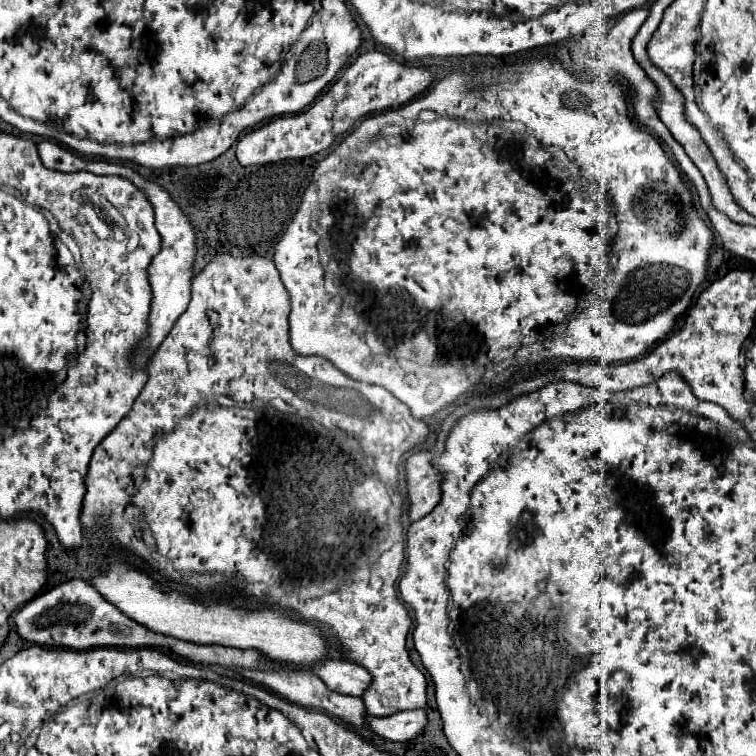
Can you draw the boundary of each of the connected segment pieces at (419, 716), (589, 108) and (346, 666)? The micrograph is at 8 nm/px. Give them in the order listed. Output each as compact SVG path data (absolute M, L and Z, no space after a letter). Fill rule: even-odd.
M415 709L415 711L399 711L387 717L371 717L367 715L365 719L367 727L375 733L381 735L389 741L409 741L413 737L417 737L423 727L427 725L427 717L423 709Z
M545 57L545 59L537 59L537 61L527 61L527 63L515 63L515 65L505 65L505 67L473 67L473 69L469 69L469 71L453 71L453 73L449 73L449 75L445 75L445 77L443 77L443 79L441 79L441 81L439 81L439 83L437 83L437 85L435 85L435 87L433 87L433 89L429 89L429 90L428 90L428 91L427 91L427 92L425 92L425 93L424 93L424 94L423 94L423 95L421 95L421 96L419 96L419 97L418 97L418 98L416 98L416 99L414 99L414 100L412 100L412 101L413 101L413 102L409 102L409 103L407 103L407 104L405 104L405 105L403 105L403 106L401 106L401 107L399 107L399 108L396 108L396 109L388 109L388 110L386 110L386 111L383 111L383 113L380 113L380 114L376 114L376 115L373 115L373 116L370 116L370 117L367 117L367 118L368 118L368 119L365 119L365 120L363 120L363 121L362 121L362 123L361 123L361 125L359 125L359 127L357 127L357 129L355 129L355 130L354 130L354 131L353 131L353 132L352 132L352 133L349 133L349 134L348 134L348 135L347 135L347 137L345 137L345 138L344 138L344 139L343 139L343 141L342 141L342 142L341 142L341 143L340 143L340 144L339 144L339 145L338 145L338 146L337 146L337 147L335 147L335 148L333 148L333 153L331 153L331 155L329 155L329 157L325 157L325 159L323 159L323 161L319 161L319 165L317 165L317 169L316 169L316 168L315 168L315 172L314 172L314 173L313 173L313 178L312 178L312 181L311 181L311 183L310 183L310 185L309 185L309 187L308 187L308 188L307 188L307 190L306 190L306 191L305 191L305 193L304 193L304 195L303 195L303 198L302 198L302 203L301 203L301 205L299 205L299 209L297 209L297 213L295 213L295 215L293 215L293 219L291 219L291 223L289 223L289 225L287 225L287 229L285 229L285 233L283 233L283 237L281 237L281 239L279 239L279 243L277 243L277 245L275 245L275 255L273 255L273 261L275 261L275 267L277 267L277 271L279 271L279 273L281 273L281 281L283 281L283 285L285 285L285 289L287 289L287 293L289 293L289 299L291 299L291 313L289 313L289 343L291 343L291 347L293 347L293 349L295 349L295 351L297 351L297 353L301 353L301 355L321 355L321 357L325 357L325 359L329 359L329 361L331 361L331 363L333 363L333 365L335 365L335 367L337 367L337 369L341 369L341 371L343 371L343 373L345 373L345 375L349 375L349 377L353 377L353 379L357 379L357 381L363 381L363 383L371 383L371 385L381 385L381 387L385 387L385 389L387 389L387 391L389 391L389 393L393 393L393 395L395 395L395 397L397 397L397 399L399 399L399 401L403 401L403 403L405 403L405 405L407 405L407 407L409 407L409 409L411 409L411 413L413 413L413 417L415 417L415 419L425 419L425 417L431 417L431 415L435 415L435 413L437 413L437 411L441 411L441 409L443 409L443 407L447 407L447 405L451 405L451 403L453 403L453 401L455 401L455 399L457 399L457 397L459 397L459 396L461 396L461 395L463 395L463 394L464 394L464 393L467 393L467 392L468 392L468 391L469 391L469 390L471 390L471 389L472 389L472 388L474 388L474 387L476 387L476 385L478 385L478 384L480 384L480 383L482 383L482 384L485 384L485 385L487 385L487 386L489 386L489 387L493 387L493 388L494 388L494 389L498 389L498 388L500 388L500 387L502 387L502 386L504 386L504 385L505 385L505 384L506 384L506 383L507 383L507 382L508 382L508 381L509 381L509 380L510 380L510 379L511 379L511 377L512 377L512 376L513 376L513 375L514 375L514 374L515 374L515 372L516 372L516 371L518 371L518 370L521 370L521 371L524 371L524 370L525 370L525 371L527 371L527 370L529 370L529 369L530 369L530 366L531 366L531 364L532 364L532 363L531 363L531 361L532 361L532 360L527 360L527 359L526 359L526 358L525 358L525 357L528 357L528 356L526 356L526 355L523 355L523 354L525 354L525 353L523 353L523 350L522 350L522 348L523 348L523 347L525 347L525 346L527 346L527 347L529 347L529 346L531 346L531 347L533 347L533 346L534 346L534 345L535 345L535 344L537 344L537 343L544 343L544 345L545 345L545 347L546 347L546 348L547 348L547 349L555 349L555 350L561 350L561 352L560 352L560 357L557 357L557 358L559 358L559 359L573 359L573 361L579 361L579 362L581 362L581 361L589 361L589 360L594 360L594 361L597 361L597 362L602 362L602 363L607 363L607 364L612 364L612 363L618 363L618 362L625 362L625 361L631 361L631 359L637 359L637 357L639 357L639 355L643 355L643 353L647 353L647 349L649 349L649 347L651 347L651 345L655 345L655 343L657 343L657 341L659 341L659 339L665 339L665 337L667 337L667 335L669 335L669 331L671 331L671 329L673 329L673 325L675 325L675 323L677 323L677 319L679 319L679 317L681 317L681 315L683 315L683 313L685 313L685 309L687 309L687 307L689 307L689 305L691 305L691 299L693 299L693 295L695 295L695 291L697 291L697 287L699 287L699 285L701 285L701 283L703 283L703 281L705 281L705 277L707 277L707 267L709 267L709 249L711 249L711 245L713 245L713 231L711 231L711 229L709 229L709 227L707 227L707 225L705 225L705 221L703 221L703 219L701 219L701 217L699 217L699 211L697 211L697 207L695 207L695 205L693 205L693 197L691 197L691 191L689 191L689 187L687 187L687 185L685 185L685 183L683 183L683 179L681 179L681 175L679 175L679 171L677 171L677 169L675 169L675 165L673 165L673 163L671 163L671 161L669 161L669 157L667 157L667 153L665 153L665 151L663 151L663 147L661 147L661 145L659 145L659 141L657 141L657 139L655 139L655 137L653 137L653 135L649 135L649 133L647 133L647 131L645 131L645 129L643 129L643 127L639 127L639 125L637 125L637 123L633 123L633 121L631 121L631 117L629 117L629 109L627 109L627 97L625 97L625 91L623 91L623 87L621 87L621 85L619 85L619 83L617 83L617 81L615 81L615 79L593 79L593 81L581 81L581 79L577 79L577 77L575 77L575 75L573 75L573 73L569 73L569 71L567 71L567 69L565 69L565 67L563 67L563 65L561 65L561 63L559 63L559 61L555 61L555 59L549 59L549 57ZM513 138L514 138L514 139L516 139L516 140L521 140L521 139L522 139L522 142L523 142L523 143L525 143L525 145L523 145L523 146L522 146L522 148L521 148L521 153L519 153L519 155L517 155L517 153L515 153L515 155L513 155L513 153L509 153L509 149L507 149L507 145L509 145L509 141L511 141L511 139L513 139ZM331 204L334 204L334 208L335 208L335 209L337 209L337 210L338 210L338 209L342 209L342 208L344 208L344 207L345 207L345 213L347 213L347 217L349 217L349 219L347 219L347 223L345 223L345 225L343 225L343 223L337 223L337 229L335 229L335 223L333 223L333 221L335 221L335 215L331 215L331 211L329 211L329 213L327 213L327 211L325 211L325 213L323 213L323 215L321 215L321 212L323 212L323 211L322 211L322 210L321 210L321 206L327 206L327 207L328 207L328 209L329 209L329 206L331 206ZM609 209L610 209L610 213L611 213L611 214L613 214L613 215L615 215L615 219L616 219L616 221L617 221L617 223L619 223L619 233L617 233L617 231L618 231L618 229L615 229L615 228L614 228L614 227L610 227L610 225L611 225L611 222L613 222L613 221L609 221L609 220L610 220L610 219L609 219ZM317 218L319 218L319 225L321 225L321 227L323 227L323 229L327 229L327 231L329 231L329 233L331 233L331 235L333 235L333 231L337 231L337 235L335 235L335 239L333 239L333 241L335 241L335 245L337 245L337 261L339 261L339 269L340 269L340 270L339 270L339 271L337 271L337 272L333 272L333 271L331 271L331 270L329 270L329 269L327 269L327 266L328 266L328 264L327 264L327 263L329 263L329 261L330 261L330 258L322 258L322 250L323 250L323 249L324 249L324 248L323 248L323 247L321 247L321 246L320 246L320 244L321 244L321 242L320 242L320 241L319 241L319 240L323 240L323 239L324 239L324 238L325 238L325 237L326 237L326 236L327 236L327 235L328 235L328 233L327 233L327 232L324 232L324 231L323 231L323 230L322 230L322 228L321 228L321 227L320 227L320 231L319 231L319 230L318 230L318 227L317 227L317 226L316 226L316 225L317 225ZM348 289L349 289L349 292L350 292L350 291L351 291L351 293L349 293L349 301L350 301L350 302L343 302L343 306L342 306L342 308L343 308L343 307L346 307L346 308L345 308L345 309L343 309L343 310L342 310L342 311L341 311L341 313L340 313L340 314L339 314L339 315L338 315L338 317L337 317L337 319L335 319L335 315L337 315L337 311L339 311L339 303L337 303L337 301L340 301L340 298L343 298L343 297L344 297L344 296L343 296L343 295L345 295L345 294L346 294L346 293L347 293L347 292L348 292Z
M327 659L317 667L317 677L337 693L345 695L363 695L367 685L371 683L369 671L363 671L361 665L349 663L345 659Z

